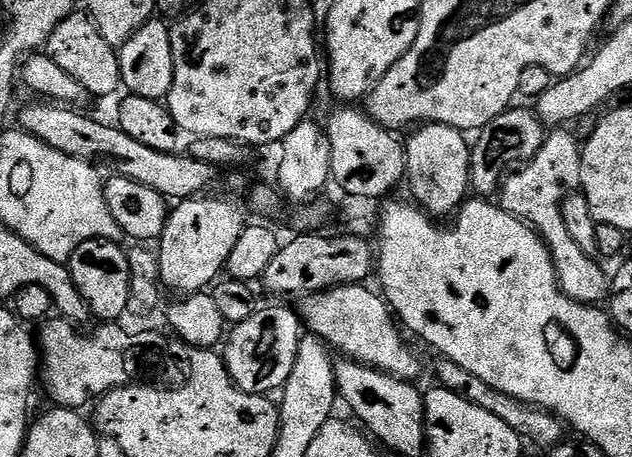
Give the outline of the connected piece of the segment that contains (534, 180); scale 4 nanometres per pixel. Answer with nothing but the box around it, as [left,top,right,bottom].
[498,127,610,306]

